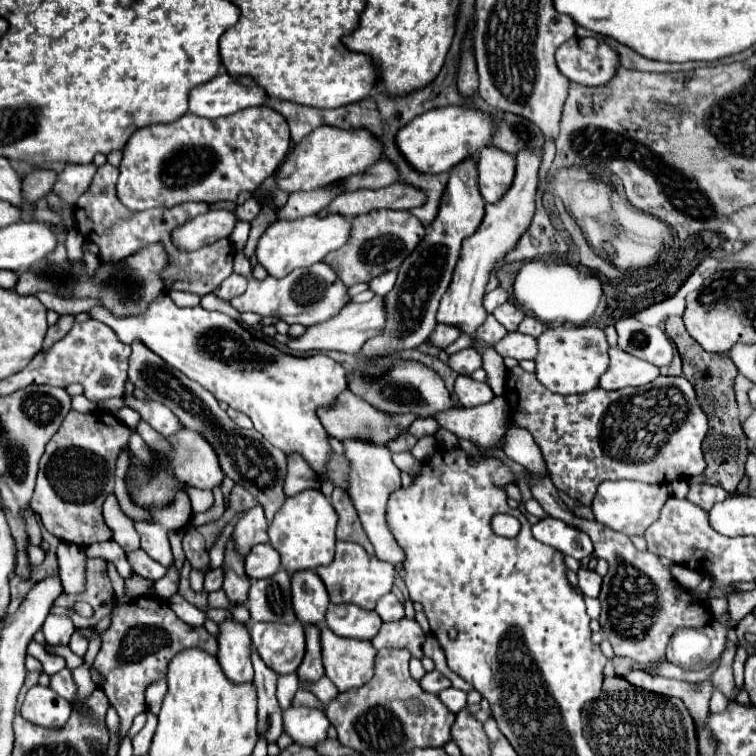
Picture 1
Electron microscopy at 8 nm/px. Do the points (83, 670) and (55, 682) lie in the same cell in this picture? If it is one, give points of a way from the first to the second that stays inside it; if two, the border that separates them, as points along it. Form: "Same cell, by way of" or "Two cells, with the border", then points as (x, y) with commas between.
Two cells, with the border (72, 671), (74, 681), (78, 686), (77, 699), (76, 701), (74, 701), (73, 704)

